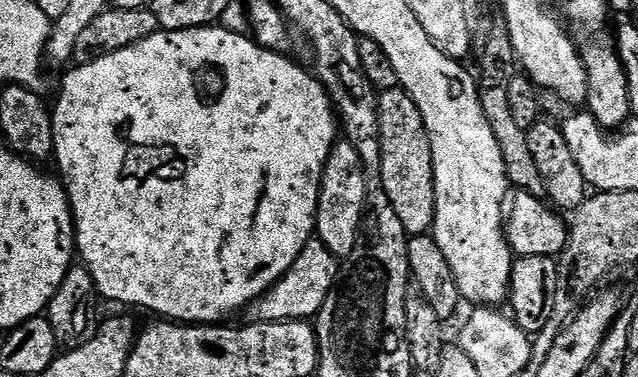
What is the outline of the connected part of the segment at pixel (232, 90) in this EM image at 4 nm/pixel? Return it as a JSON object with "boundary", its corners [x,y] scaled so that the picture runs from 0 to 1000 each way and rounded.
{"boundary":[[[329,66],[326,72],[307,72],[292,82],[255,82],[246,80],[240,93],[215,117],[205,117],[202,127],[187,130],[168,151],[155,151],[141,167],[130,167],[116,175],[107,191],[108,202],[96,220],[96,255],[80,284],[83,310],[83,406],[86,435],[96,456],[92,472],[108,517],[108,552],[114,560],[114,607],[118,615],[118,666],[125,695],[143,724],[143,735],[152,759],[154,785],[160,796],[172,793],[177,804],[204,804],[208,814],[229,814],[234,825],[241,825],[241,838],[257,841],[265,851],[276,851],[285,862],[340,862],[348,854],[351,836],[359,836],[364,825],[376,828],[390,812],[397,796],[415,780],[428,753],[447,732],[450,714],[475,671],[475,650],[481,650],[484,634],[492,631],[497,597],[497,546],[500,544],[500,512],[503,509],[503,462],[513,438],[513,416],[519,406],[524,379],[531,369],[531,308],[524,286],[522,271],[516,265],[508,225],[497,212],[495,196],[476,188],[466,167],[458,167],[451,156],[451,143],[437,135],[422,135],[409,125],[401,103],[389,90],[376,93],[367,82],[357,82],[354,72],[345,66]]]}

